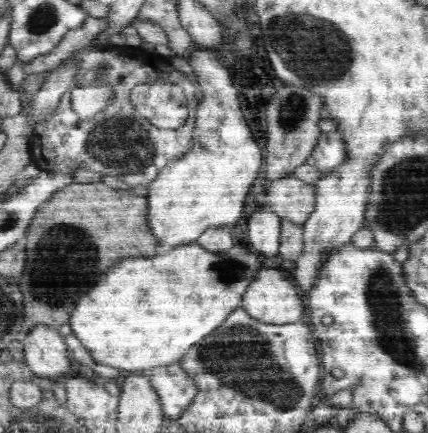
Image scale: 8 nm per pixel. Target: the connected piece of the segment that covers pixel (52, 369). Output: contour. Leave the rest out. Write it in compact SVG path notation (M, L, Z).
M36 324L30 334L24 338L26 364L40 377L61 380L70 368L68 347L65 337L56 328L44 324Z

